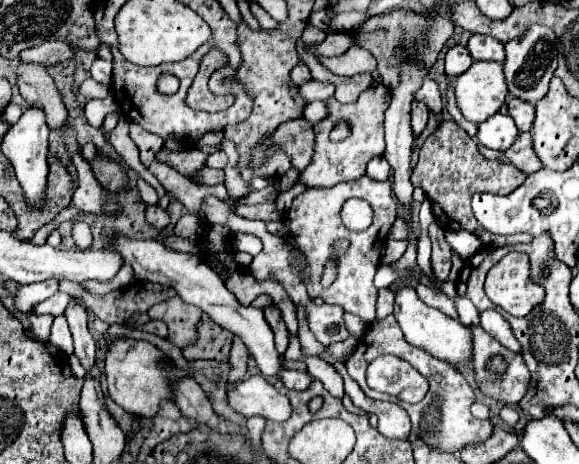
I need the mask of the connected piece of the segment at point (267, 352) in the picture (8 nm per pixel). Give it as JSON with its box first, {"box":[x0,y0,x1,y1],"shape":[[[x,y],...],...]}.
{"box":[114,237,312,391],"shape":[[[120,237],[120,239],[116,239],[114,247],[126,259],[126,263],[132,265],[132,269],[134,269],[138,279],[150,281],[150,283],[158,283],[162,287],[176,289],[176,293],[186,303],[192,303],[192,305],[200,307],[220,327],[226,327],[232,335],[240,337],[242,343],[248,347],[250,355],[256,357],[256,363],[258,363],[262,375],[266,375],[266,377],[278,375],[284,381],[286,389],[302,391],[302,389],[306,389],[310,385],[312,377],[308,373],[302,373],[302,371],[282,371],[282,363],[280,363],[276,347],[274,347],[274,335],[272,335],[266,319],[262,317],[262,309],[256,309],[252,305],[248,305],[248,307],[242,305],[234,297],[234,293],[230,293],[226,289],[226,285],[220,281],[220,277],[198,255],[190,255],[190,253],[180,253],[180,251],[174,251],[174,249],[168,249],[168,247],[164,247],[156,239],[130,241],[126,237]]]}

